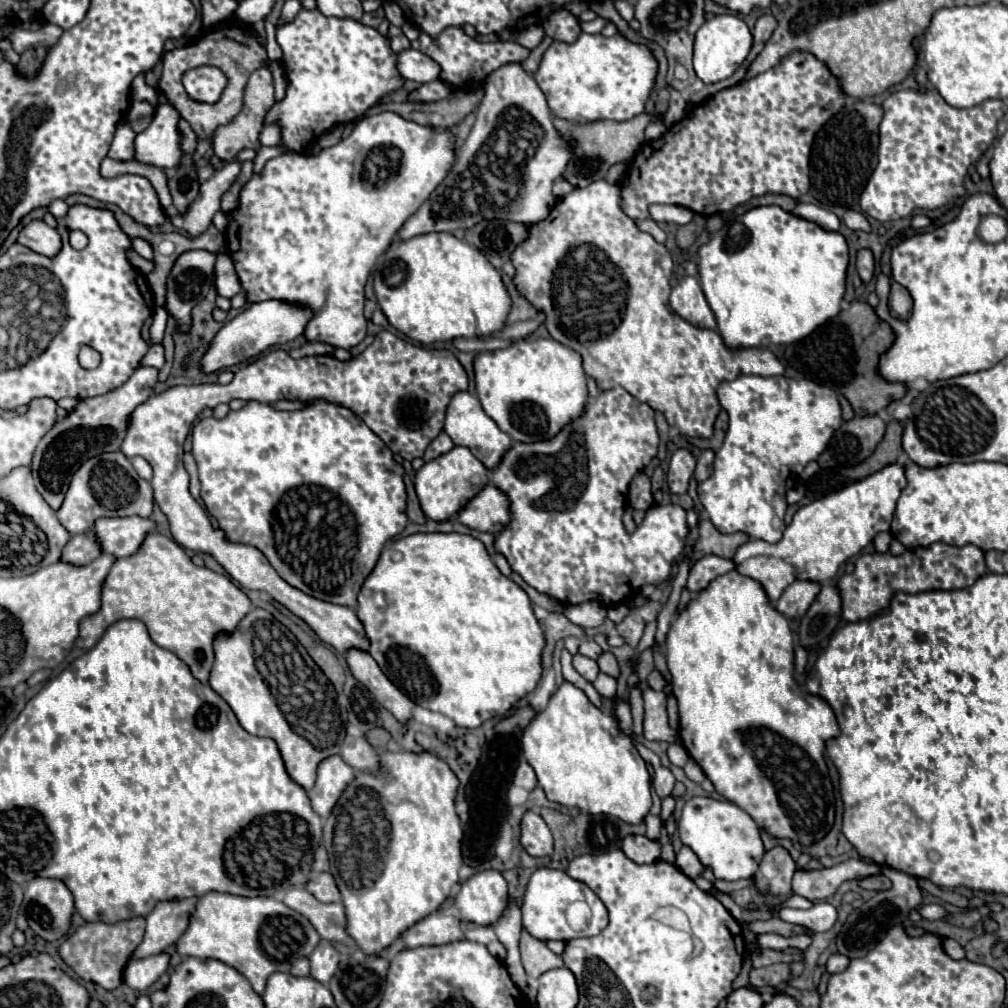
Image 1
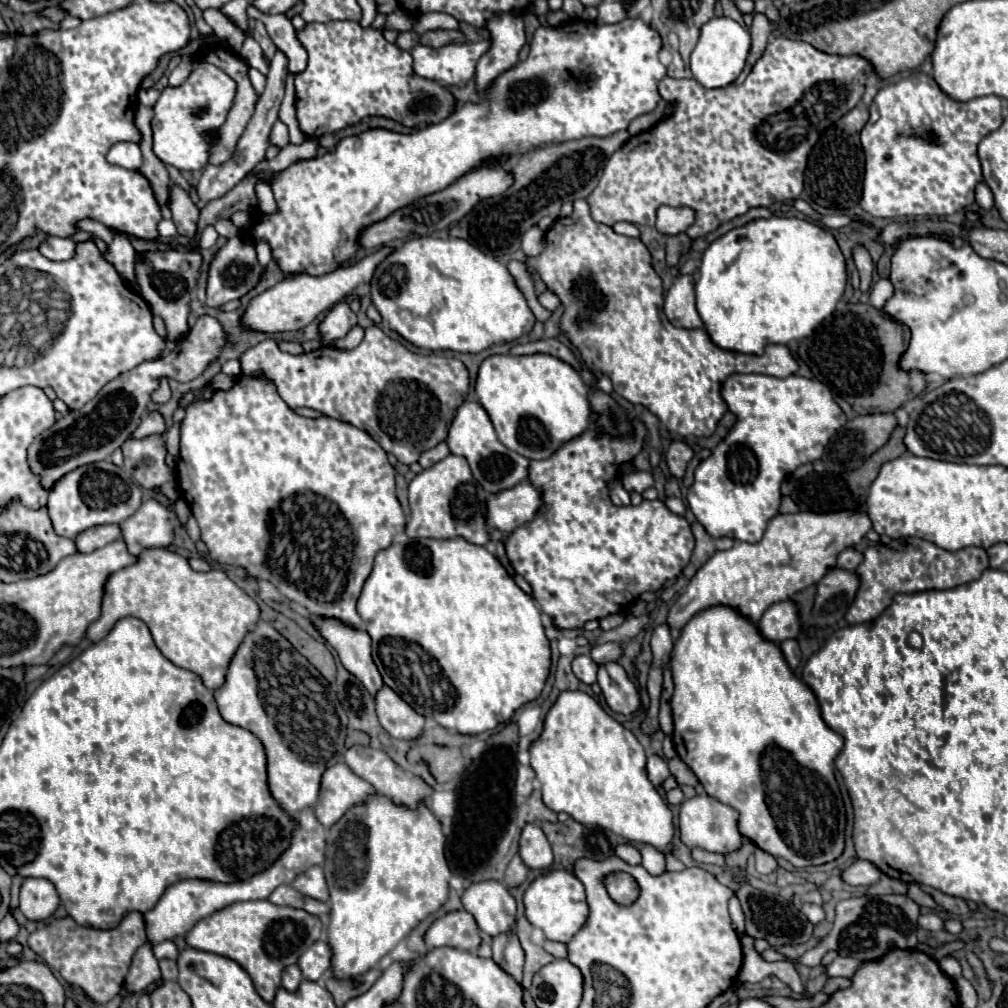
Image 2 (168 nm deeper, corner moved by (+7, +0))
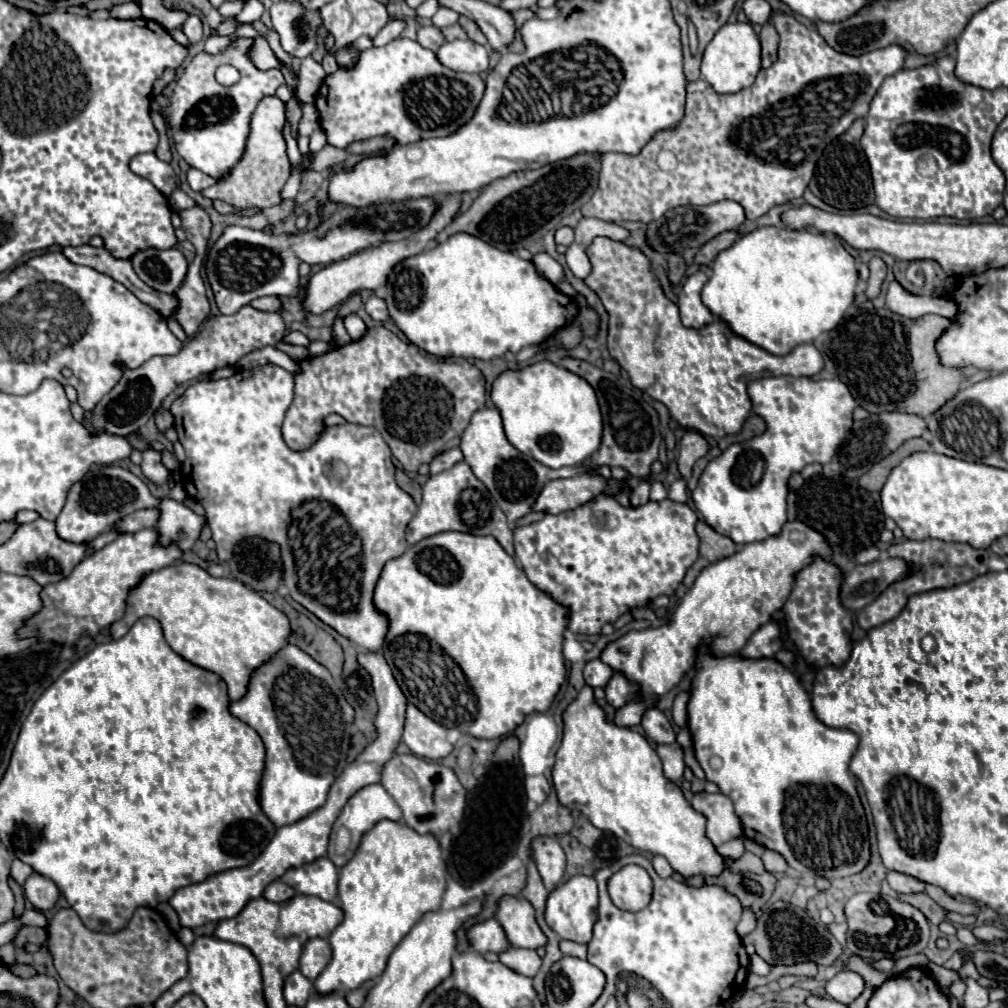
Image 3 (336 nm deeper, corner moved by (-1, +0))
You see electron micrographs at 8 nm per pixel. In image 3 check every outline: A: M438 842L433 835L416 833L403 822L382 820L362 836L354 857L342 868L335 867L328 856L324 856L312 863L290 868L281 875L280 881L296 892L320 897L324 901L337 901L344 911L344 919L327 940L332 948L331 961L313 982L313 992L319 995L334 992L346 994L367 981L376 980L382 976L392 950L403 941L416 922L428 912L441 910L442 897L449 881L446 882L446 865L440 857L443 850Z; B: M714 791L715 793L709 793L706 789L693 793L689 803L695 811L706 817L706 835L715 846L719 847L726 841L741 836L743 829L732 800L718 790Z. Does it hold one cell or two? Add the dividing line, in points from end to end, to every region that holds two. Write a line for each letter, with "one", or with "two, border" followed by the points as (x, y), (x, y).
A: two, border (339, 868), (337, 885), (337, 901)
B: one

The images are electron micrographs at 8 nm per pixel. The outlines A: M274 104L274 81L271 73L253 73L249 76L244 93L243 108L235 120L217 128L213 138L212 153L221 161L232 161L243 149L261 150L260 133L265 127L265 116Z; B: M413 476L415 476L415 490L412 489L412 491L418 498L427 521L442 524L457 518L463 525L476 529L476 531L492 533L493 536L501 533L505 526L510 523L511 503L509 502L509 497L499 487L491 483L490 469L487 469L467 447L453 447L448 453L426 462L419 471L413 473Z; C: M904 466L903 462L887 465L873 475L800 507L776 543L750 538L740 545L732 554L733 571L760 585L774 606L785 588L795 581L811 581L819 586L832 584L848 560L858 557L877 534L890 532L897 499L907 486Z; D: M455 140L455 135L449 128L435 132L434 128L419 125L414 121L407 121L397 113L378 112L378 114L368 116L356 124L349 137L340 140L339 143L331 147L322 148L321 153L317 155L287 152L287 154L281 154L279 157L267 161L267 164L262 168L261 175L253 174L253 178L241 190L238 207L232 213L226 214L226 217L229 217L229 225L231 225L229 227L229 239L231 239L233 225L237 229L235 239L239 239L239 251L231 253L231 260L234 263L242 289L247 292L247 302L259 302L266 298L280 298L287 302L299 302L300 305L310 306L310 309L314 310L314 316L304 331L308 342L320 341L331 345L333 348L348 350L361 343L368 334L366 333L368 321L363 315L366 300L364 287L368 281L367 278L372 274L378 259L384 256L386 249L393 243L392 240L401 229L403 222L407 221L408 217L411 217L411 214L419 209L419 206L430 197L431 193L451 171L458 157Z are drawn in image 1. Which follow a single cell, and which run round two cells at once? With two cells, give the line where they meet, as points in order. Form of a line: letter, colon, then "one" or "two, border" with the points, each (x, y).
A: one
B: two, border (490, 483), (472, 499), (456, 517)
C: one
D: one

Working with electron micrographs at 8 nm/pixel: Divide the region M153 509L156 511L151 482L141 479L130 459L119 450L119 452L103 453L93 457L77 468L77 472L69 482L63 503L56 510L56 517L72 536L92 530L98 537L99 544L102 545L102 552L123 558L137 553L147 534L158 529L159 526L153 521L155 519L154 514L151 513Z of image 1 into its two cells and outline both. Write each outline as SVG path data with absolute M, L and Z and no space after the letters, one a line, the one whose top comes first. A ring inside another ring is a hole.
M119 450L119 452L103 453L98 457L93 457L77 468L77 472L73 474L71 482L69 482L69 488L65 493L63 503L56 510L56 517L63 528L67 529L67 532L73 536L92 530L94 522L99 518L131 516L150 518L154 515L151 513L153 509L156 511L151 482L141 479L130 459L127 459Z
M138 516L99 518L92 532L102 545L102 552L117 558L130 557L138 552L150 531L158 529L155 517Z

